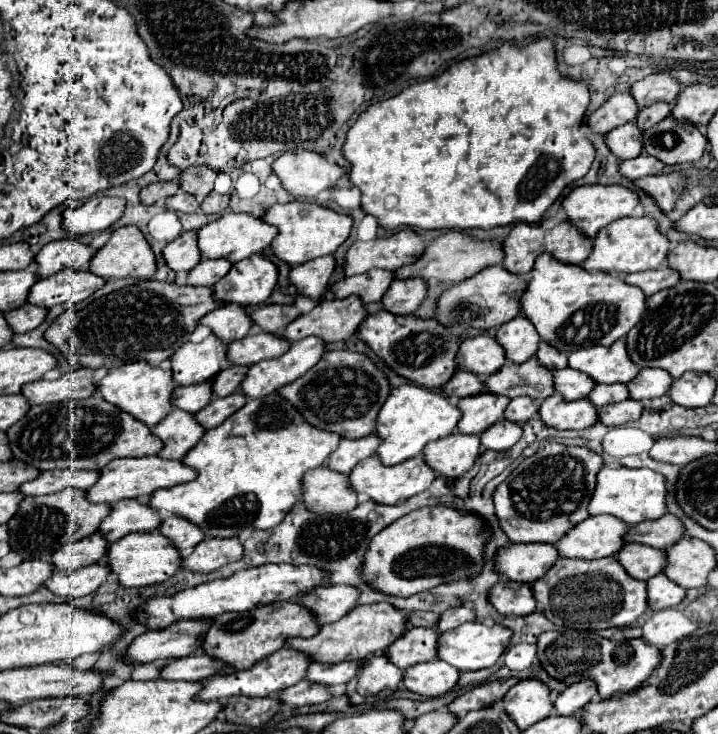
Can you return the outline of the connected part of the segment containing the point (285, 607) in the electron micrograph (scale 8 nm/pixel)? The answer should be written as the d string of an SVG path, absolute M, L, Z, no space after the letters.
M274 602L262 608L254 608L248 612L228 612L218 618L214 618L212 628L206 634L204 652L208 652L212 658L218 658L230 666L236 666L238 670L252 668L262 658L274 654L276 650L286 646L288 638L310 638L318 634L320 624L316 622L314 628L314 614L304 608L298 602Z

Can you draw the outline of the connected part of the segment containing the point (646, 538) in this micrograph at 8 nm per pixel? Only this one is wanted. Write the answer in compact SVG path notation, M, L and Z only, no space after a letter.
M666 514L658 522L642 522L630 528L630 538L626 538L626 542L640 542L640 544L658 546L658 548L670 548L684 536L686 536L686 528L680 522L680 518L674 514Z

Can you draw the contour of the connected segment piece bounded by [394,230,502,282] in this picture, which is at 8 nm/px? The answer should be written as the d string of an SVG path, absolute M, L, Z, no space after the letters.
M446 232L442 236L438 236L436 240L432 240L424 254L412 262L410 266L402 266L398 268L394 274L396 278L404 280L404 278L422 278L424 282L436 280L436 282L462 282L470 276L474 276L478 270L482 270L484 266L492 266L492 264L500 264L502 262L502 246L496 246L492 242L480 242L474 240L470 236L466 236L464 232Z

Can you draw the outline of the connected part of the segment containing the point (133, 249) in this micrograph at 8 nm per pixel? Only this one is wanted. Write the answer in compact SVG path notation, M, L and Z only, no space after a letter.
M122 226L92 256L88 270L104 280L140 278L148 280L156 272L152 248L136 226Z

